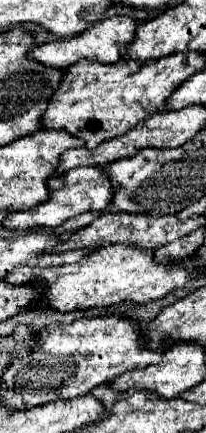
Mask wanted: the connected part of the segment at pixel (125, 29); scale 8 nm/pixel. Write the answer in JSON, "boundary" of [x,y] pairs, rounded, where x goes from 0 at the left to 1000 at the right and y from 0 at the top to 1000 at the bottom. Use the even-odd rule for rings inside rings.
{"boundary":[[[544,37],[524,46],[495,46],[495,51],[456,55],[447,65],[427,65],[417,74],[398,74],[379,83],[291,88],[272,97],[165,106],[146,115],[146,129],[165,129],[204,148],[252,148],[262,157],[330,157],[330,152],[369,148],[398,134],[456,134],[456,139],[485,139],[505,148],[553,148],[553,143],[592,139],[583,115],[612,111],[660,88],[660,65],[670,60],[680,60],[680,51],[660,42],[631,42],[631,37]]]}

